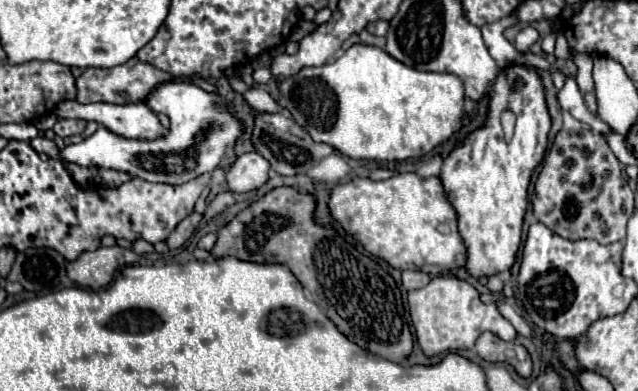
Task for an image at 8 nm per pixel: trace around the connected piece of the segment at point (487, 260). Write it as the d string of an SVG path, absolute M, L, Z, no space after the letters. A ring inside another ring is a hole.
M509 66L503 74L497 76L495 84L489 90L489 120L483 128L471 132L465 142L455 148L441 166L441 182L445 186L447 198L453 204L457 218L459 218L459 234L467 248L467 272L473 278L487 278L495 276L499 272L509 272L517 260L519 244L521 244L521 228L523 228L523 216L527 210L527 190L531 184L531 176L535 168L541 164L545 150L547 150L547 138L551 130L551 116L545 104L545 92L539 74L533 68L527 66ZM513 110L517 114L515 134L511 140L505 140L503 128L501 128L501 112Z

